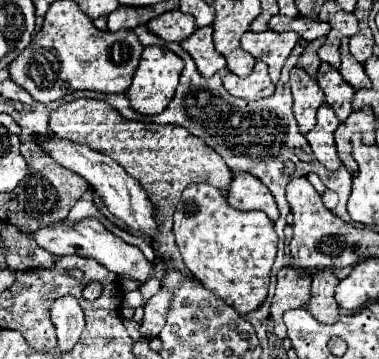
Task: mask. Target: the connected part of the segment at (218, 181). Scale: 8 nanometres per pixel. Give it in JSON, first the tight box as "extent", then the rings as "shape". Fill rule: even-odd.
{"extent":[49,99,233,277],"shape":[[[75,99],[71,103],[59,105],[49,115],[49,127],[57,137],[63,137],[81,145],[89,145],[95,151],[107,153],[133,179],[139,181],[149,201],[153,203],[155,217],[159,221],[161,235],[153,241],[155,253],[163,253],[163,257],[171,257],[171,265],[175,265],[175,269],[179,269],[185,277],[191,277],[191,271],[187,271],[187,267],[183,265],[179,249],[173,241],[171,215],[179,203],[183,189],[191,183],[209,183],[221,191],[229,189],[233,173],[227,169],[221,155],[179,125],[127,121],[111,105],[95,99]]]}

